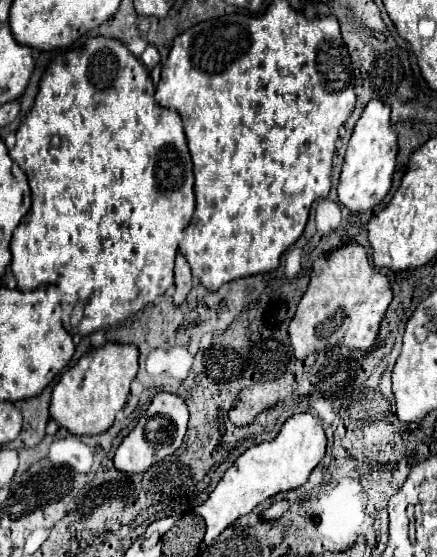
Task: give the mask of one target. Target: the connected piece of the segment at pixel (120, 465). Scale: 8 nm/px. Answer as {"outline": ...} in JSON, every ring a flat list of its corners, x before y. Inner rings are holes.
{"outline":[[158,392,152,398,146,414,138,420,138,424,130,430,130,434,118,446,114,454,114,466,122,472,148,470,152,464,156,464,158,460,164,460,166,456,174,454,180,448,182,438,186,434,186,424,188,424,188,408,184,400,178,394]]}

